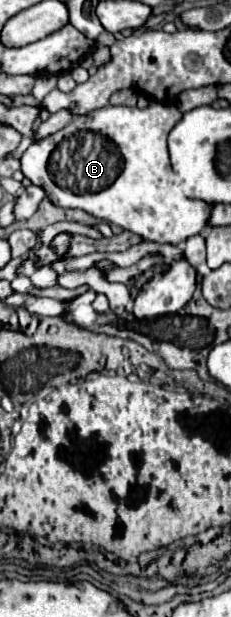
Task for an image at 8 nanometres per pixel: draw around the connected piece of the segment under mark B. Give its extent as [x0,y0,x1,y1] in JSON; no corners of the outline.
[21,101,211,241]

